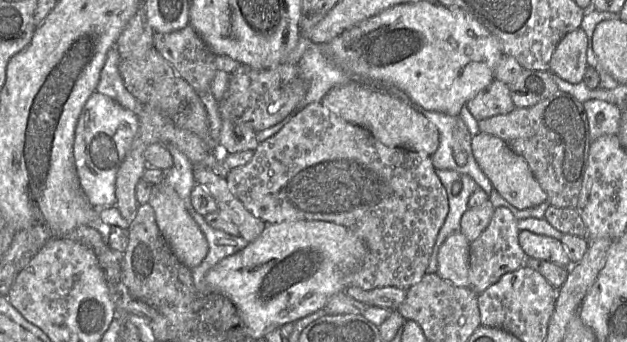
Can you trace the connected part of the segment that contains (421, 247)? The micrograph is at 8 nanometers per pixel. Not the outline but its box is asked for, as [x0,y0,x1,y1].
[225,103,449,290]

